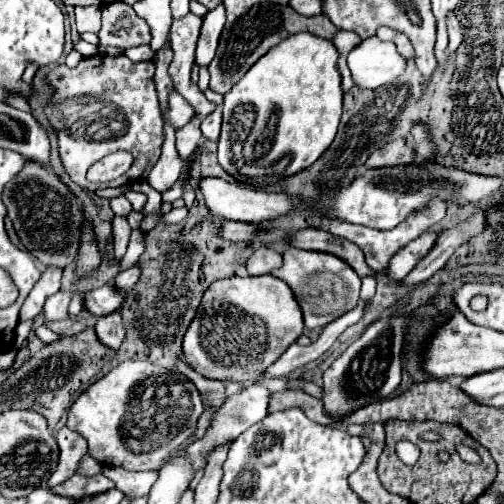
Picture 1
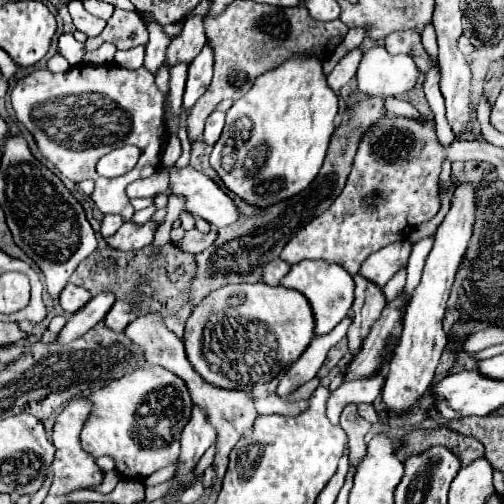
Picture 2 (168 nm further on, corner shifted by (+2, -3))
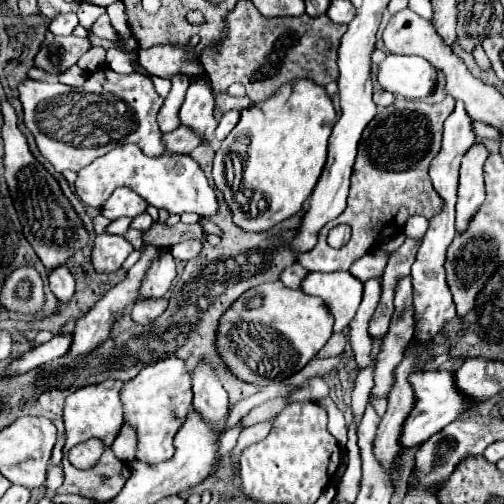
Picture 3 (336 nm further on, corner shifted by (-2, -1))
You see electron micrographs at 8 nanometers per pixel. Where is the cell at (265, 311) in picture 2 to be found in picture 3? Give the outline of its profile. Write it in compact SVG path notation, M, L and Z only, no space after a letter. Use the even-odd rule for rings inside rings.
M275 281L251 287L233 301L219 319L215 347L225 367L237 379L265 387L305 367L331 335L331 313L323 299L311 297L301 289L287 289L281 281Z

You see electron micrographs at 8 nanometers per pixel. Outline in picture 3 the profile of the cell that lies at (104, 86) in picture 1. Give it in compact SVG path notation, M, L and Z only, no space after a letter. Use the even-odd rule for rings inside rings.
M99 69L87 77L87 81L81 87L69 87L59 81L33 81L23 79L19 83L19 99L25 113L25 125L33 133L37 147L41 155L57 169L57 171L81 171L89 163L93 163L97 157L105 155L119 143L135 143L141 147L141 151L149 157L161 157L167 149L163 143L163 133L157 125L157 111L163 105L163 97L155 91L149 77L141 73L131 75L119 75L111 69Z

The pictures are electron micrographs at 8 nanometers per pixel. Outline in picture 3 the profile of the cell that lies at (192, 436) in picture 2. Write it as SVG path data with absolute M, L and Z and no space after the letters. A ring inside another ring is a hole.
M199 365L199 371L193 373L193 409L209 423L209 425L217 425L227 417L227 391L223 389L223 385L219 383L217 375L213 373L211 367L207 365Z

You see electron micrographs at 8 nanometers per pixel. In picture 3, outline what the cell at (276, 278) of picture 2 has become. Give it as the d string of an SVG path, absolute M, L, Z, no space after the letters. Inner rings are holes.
M293 263L291 267L287 267L287 269L279 275L279 281L281 281L285 287L289 287L289 289L299 289L303 275L307 275L307 271L305 271L303 267L299 267L297 263Z

